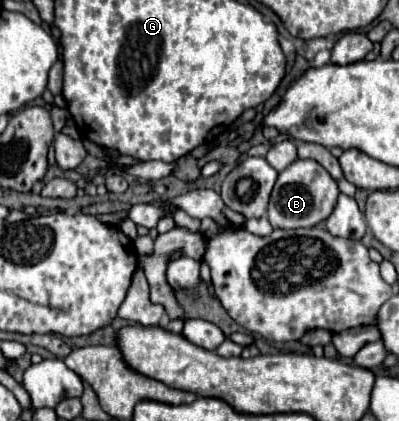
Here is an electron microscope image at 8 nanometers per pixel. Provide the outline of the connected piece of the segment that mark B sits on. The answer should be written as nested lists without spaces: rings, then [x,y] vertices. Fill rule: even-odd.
[[[296,160],[278,174],[266,216],[274,228],[310,228],[328,218],[338,192],[336,180],[316,160]]]

